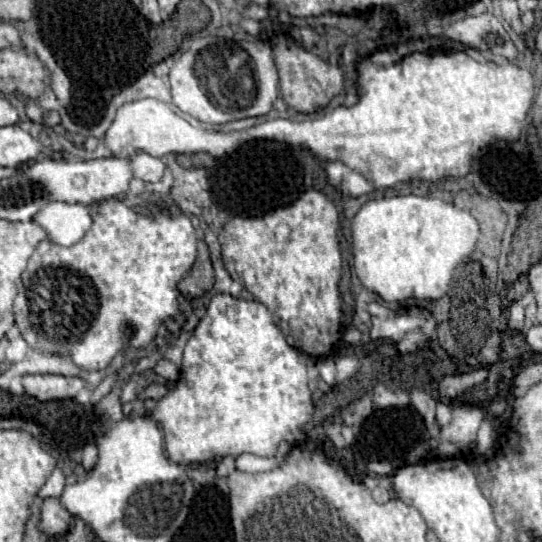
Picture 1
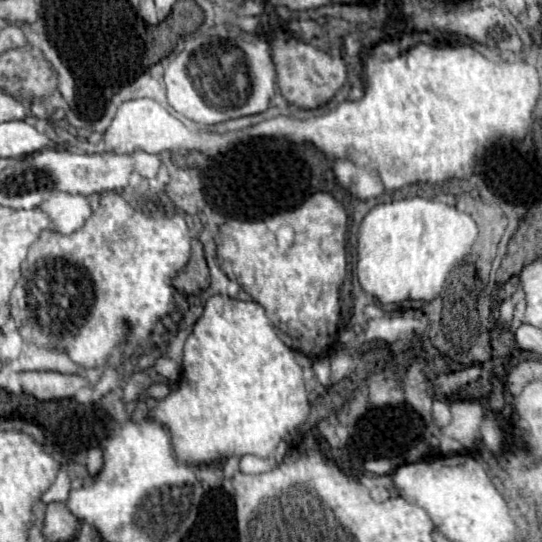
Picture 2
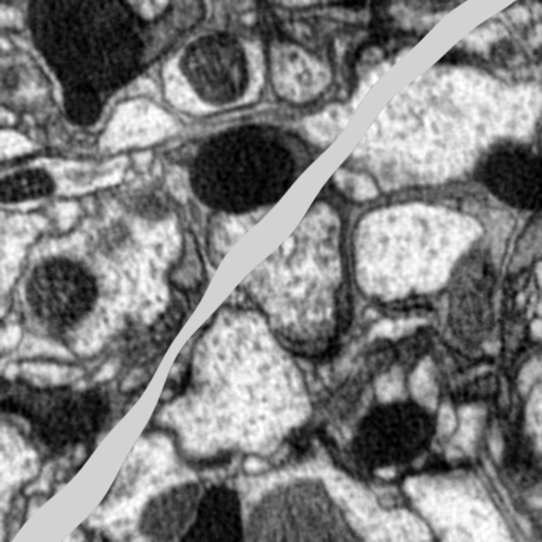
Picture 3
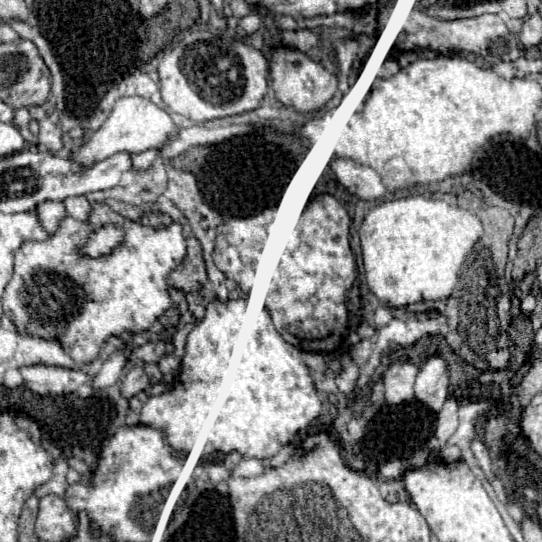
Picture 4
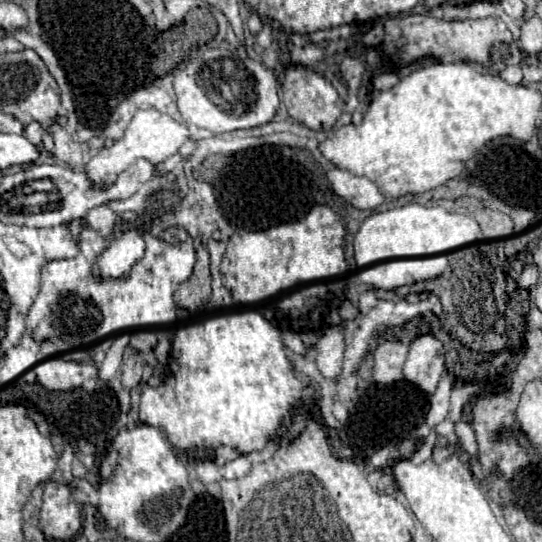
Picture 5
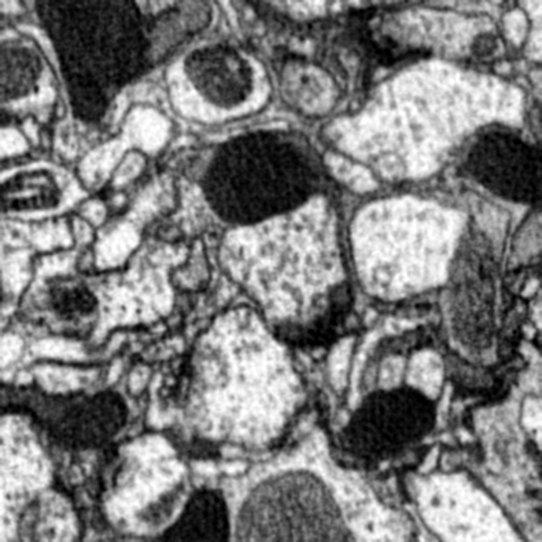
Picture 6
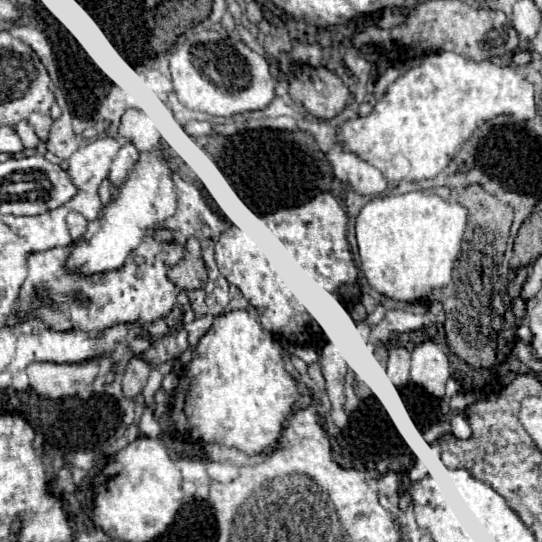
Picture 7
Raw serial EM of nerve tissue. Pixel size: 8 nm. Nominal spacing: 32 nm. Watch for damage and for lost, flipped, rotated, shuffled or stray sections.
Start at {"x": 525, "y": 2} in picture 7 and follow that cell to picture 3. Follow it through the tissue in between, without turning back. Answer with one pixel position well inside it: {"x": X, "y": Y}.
{"x": 537, "y": 38}

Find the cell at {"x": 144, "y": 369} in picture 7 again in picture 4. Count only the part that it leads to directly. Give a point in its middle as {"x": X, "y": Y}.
{"x": 136, "y": 380}

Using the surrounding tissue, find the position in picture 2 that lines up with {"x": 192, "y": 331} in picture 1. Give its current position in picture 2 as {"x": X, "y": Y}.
{"x": 190, "y": 329}

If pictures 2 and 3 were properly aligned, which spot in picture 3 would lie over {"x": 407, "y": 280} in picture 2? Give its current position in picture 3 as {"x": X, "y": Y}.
{"x": 409, "y": 278}

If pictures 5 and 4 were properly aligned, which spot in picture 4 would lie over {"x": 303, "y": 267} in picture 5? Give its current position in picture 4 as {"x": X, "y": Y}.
{"x": 309, "y": 255}

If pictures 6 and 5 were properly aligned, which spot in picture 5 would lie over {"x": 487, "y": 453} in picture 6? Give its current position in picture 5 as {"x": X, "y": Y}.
{"x": 480, "y": 443}

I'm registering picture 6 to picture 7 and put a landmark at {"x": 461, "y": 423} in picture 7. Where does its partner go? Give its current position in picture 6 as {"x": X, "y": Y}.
{"x": 460, "y": 426}

